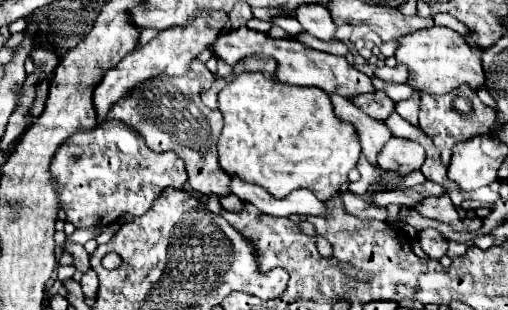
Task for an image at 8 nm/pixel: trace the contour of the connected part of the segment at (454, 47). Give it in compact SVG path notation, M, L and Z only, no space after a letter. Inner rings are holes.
M446 26L420 28L410 34L396 38L396 60L406 64L410 72L410 86L414 90L426 90L428 94L446 94L460 84L470 84L472 88L484 86L484 72L480 52L470 48L458 32Z

